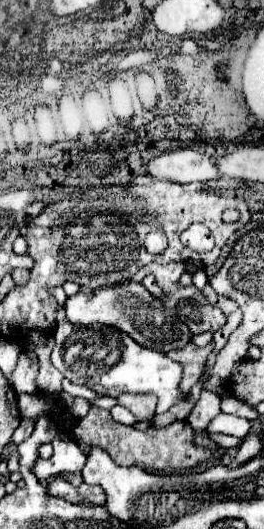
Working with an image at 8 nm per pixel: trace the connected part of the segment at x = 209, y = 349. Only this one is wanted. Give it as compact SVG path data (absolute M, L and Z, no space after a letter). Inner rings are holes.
M211 341L211 344L203 346L203 348L199 348L193 342L189 342L185 348L169 352L169 356L173 360L183 364L183 384L181 384L183 392L189 392L191 386L201 378L201 374L205 370L205 360L213 352L213 346L215 346L213 341Z

